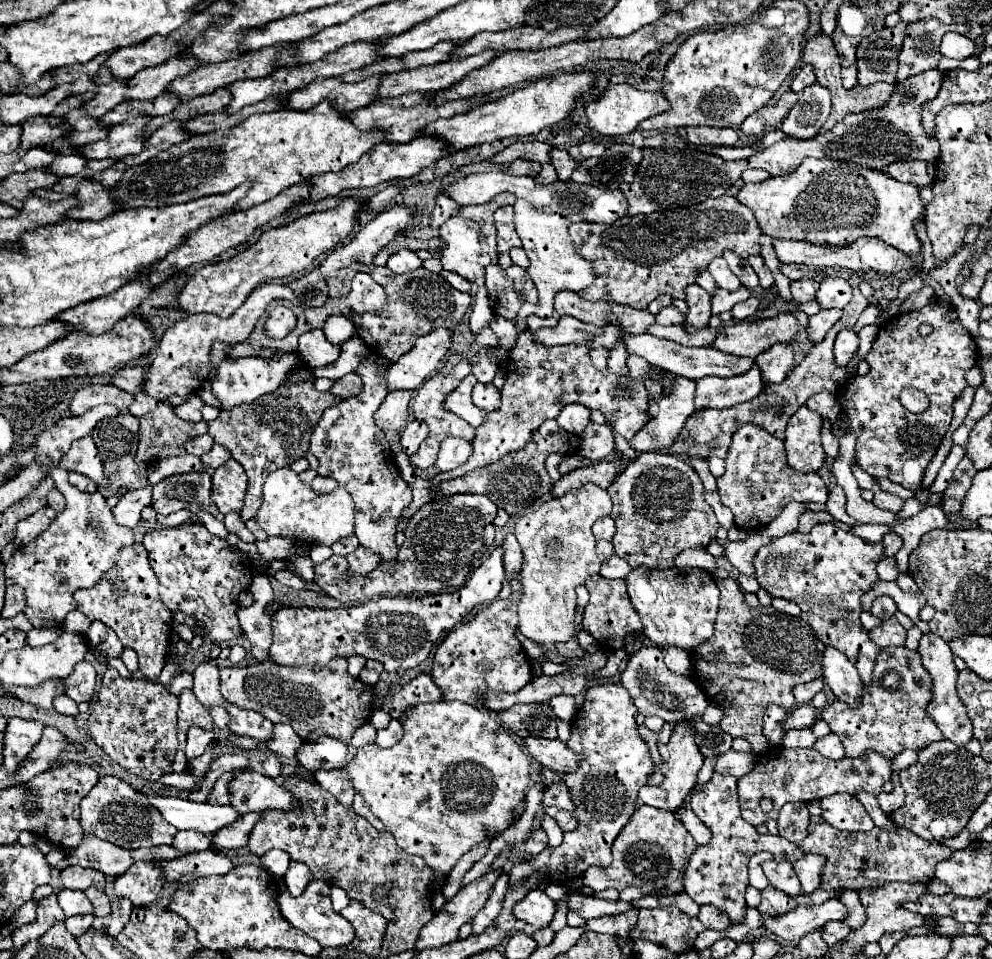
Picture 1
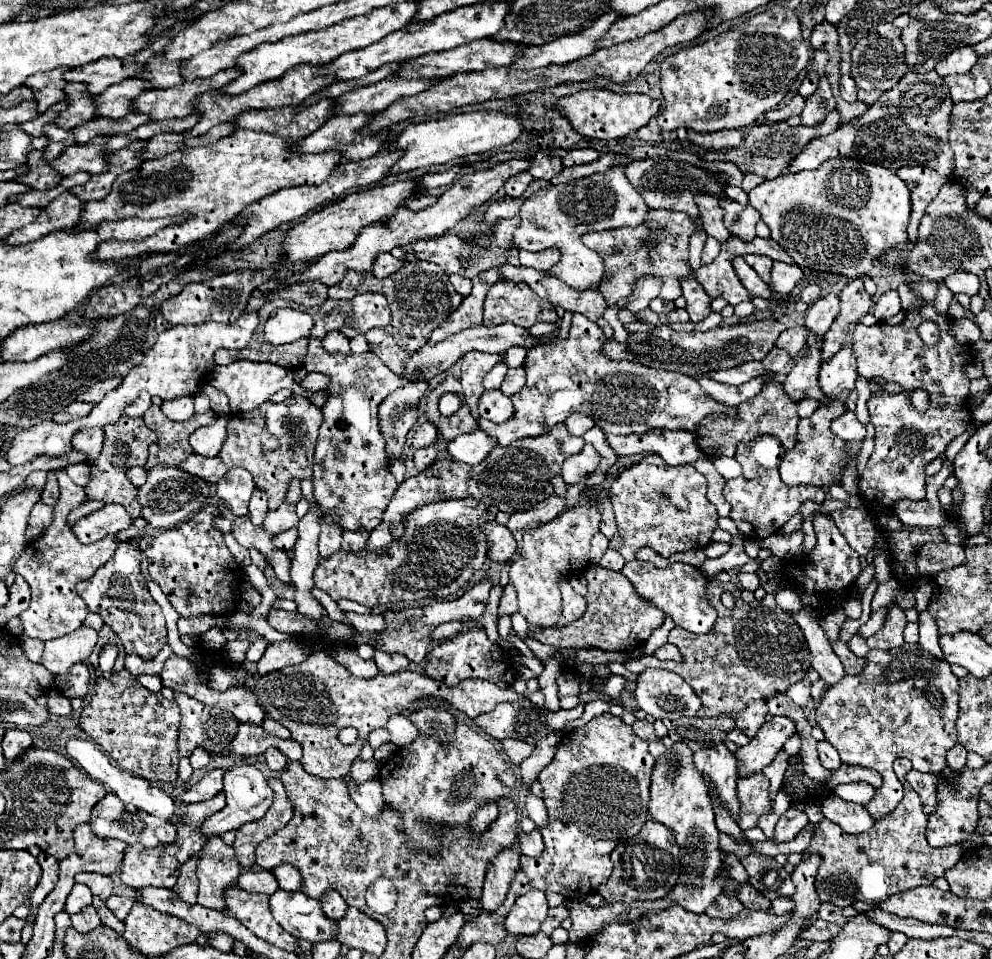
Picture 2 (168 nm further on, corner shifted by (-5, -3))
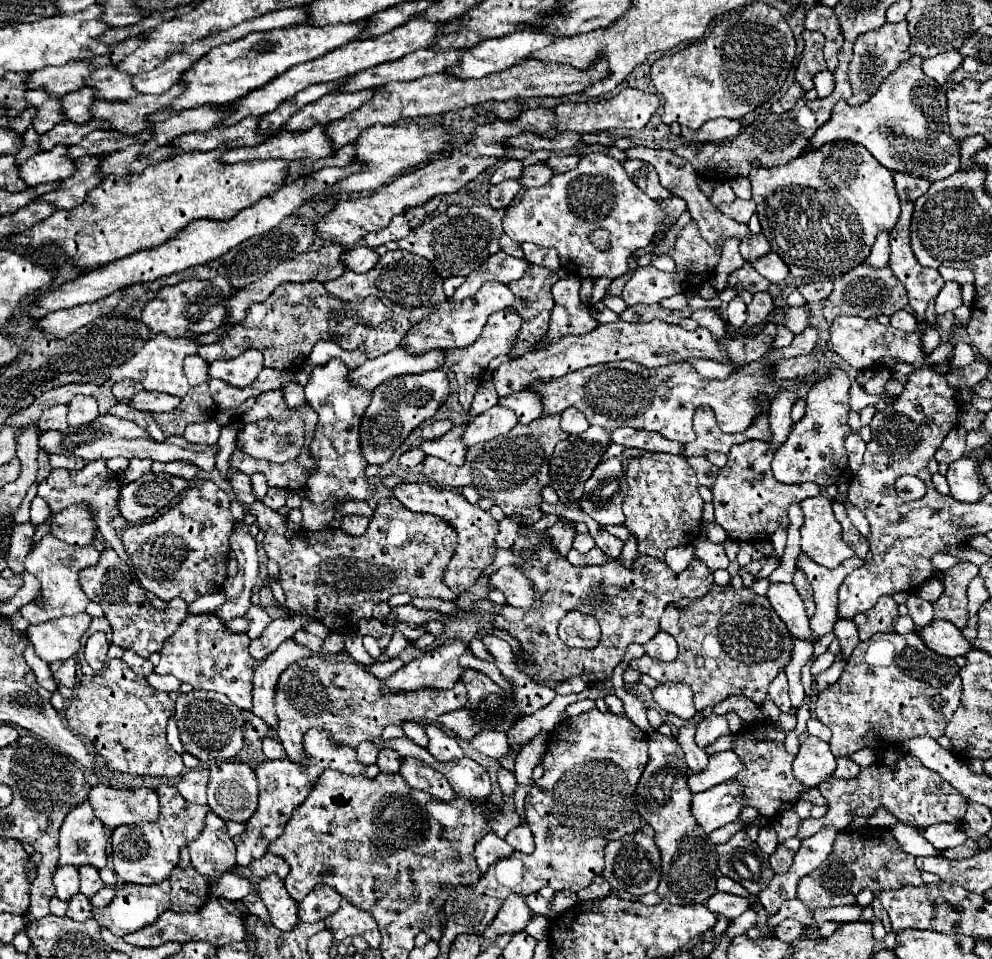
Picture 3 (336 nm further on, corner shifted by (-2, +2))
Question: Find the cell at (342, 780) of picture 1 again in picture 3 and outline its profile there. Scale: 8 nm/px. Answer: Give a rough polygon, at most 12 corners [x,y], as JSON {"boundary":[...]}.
{"boundary":[[371,741],[357,747],[357,757],[363,765],[377,761],[379,749]]}

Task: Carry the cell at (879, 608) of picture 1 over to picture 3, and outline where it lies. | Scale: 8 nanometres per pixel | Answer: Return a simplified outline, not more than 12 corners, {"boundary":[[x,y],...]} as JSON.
{"boundary":[[851,619],[835,623],[845,657],[859,645],[859,629]]}

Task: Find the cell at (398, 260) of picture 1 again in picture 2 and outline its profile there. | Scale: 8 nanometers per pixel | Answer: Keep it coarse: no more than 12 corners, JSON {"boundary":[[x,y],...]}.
{"boundary":[[378,254],[372,264],[376,278],[394,274],[404,260],[392,254]]}

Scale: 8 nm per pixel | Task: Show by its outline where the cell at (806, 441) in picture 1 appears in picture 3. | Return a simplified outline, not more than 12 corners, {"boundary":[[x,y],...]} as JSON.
{"boundary":[[849,373],[813,383],[775,451],[781,483],[829,487],[847,469]]}

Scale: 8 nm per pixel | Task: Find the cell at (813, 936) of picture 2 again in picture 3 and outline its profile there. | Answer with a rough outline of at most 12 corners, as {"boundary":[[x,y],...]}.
{"boundary":[[781,921],[775,927],[775,937],[793,943],[805,939],[807,927],[803,923]]}

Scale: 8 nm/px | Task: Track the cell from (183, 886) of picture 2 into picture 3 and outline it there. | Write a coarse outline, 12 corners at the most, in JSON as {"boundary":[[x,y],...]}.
{"boundary":[[189,849],[159,885],[117,889],[93,907],[117,937],[153,923],[167,909],[195,913],[209,899]]}

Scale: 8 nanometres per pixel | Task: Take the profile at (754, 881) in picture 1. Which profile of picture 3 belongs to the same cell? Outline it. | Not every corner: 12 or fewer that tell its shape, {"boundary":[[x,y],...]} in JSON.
{"boundary":[[794,809],[774,821],[779,842],[796,836],[801,818]]}

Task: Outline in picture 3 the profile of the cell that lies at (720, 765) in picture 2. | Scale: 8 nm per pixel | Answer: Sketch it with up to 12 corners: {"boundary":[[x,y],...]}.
{"boundary":[[709,715],[697,725],[695,743],[705,751],[729,735],[727,719]]}

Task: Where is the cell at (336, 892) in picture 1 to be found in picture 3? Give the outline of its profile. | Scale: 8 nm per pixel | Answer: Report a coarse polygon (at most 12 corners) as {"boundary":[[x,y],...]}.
{"boundary":[[317,885],[301,903],[301,921],[315,923],[335,913],[341,895]]}

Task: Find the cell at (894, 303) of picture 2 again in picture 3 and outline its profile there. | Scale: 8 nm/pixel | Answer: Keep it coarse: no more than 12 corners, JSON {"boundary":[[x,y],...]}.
{"boundary":[[907,311],[893,313],[891,325],[895,329],[913,331],[915,317]]}

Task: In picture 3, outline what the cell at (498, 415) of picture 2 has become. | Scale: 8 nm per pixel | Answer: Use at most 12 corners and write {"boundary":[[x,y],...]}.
{"boundary":[[529,391],[501,397],[523,425],[543,417],[539,397]]}

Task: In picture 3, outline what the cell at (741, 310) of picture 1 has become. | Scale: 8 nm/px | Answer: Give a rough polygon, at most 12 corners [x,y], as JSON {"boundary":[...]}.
{"boundary":[[741,295],[727,305],[727,321],[737,329],[747,321]]}

